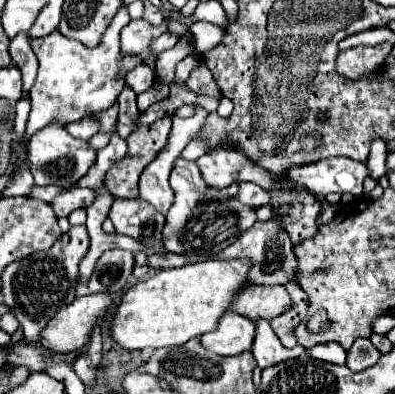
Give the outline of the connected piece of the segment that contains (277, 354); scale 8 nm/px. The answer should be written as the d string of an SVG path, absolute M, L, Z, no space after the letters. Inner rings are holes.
M257 319L257 335L255 335L255 343L253 343L253 355L257 359L259 369L273 367L281 361L299 357L303 353L305 353L305 349L301 345L297 345L293 349L285 349L281 345L279 337L275 337L271 325L265 319Z

